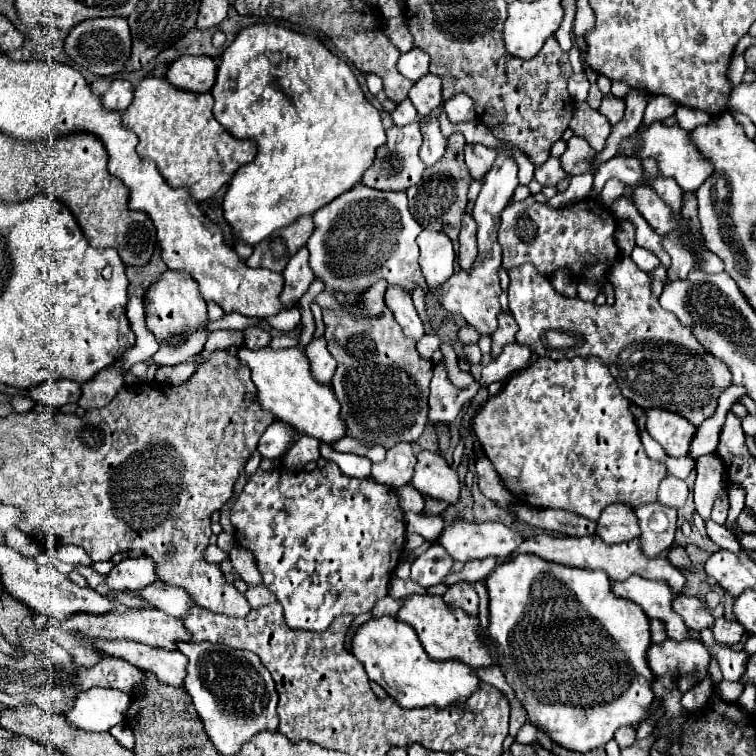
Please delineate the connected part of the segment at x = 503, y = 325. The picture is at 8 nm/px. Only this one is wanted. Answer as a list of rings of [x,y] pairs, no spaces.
[[[505,310],[499,312],[497,320],[499,320],[499,326],[497,326],[495,334],[493,334],[493,352],[491,352],[493,356],[497,356],[505,344],[515,342],[515,328],[517,328],[513,316],[509,312],[505,312]]]

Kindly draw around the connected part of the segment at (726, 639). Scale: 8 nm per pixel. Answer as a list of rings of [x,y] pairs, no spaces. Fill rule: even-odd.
[[[717,618],[715,628],[713,628],[713,636],[719,644],[723,646],[733,646],[741,640],[741,636],[745,634],[745,628],[741,622],[737,620],[729,620],[729,618]]]

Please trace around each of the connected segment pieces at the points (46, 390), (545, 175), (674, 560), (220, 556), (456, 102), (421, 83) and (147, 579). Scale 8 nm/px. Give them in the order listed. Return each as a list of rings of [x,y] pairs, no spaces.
[[[49,380],[31,388],[29,396],[35,403],[60,408],[69,402],[77,402],[79,390],[79,384],[75,384],[73,380]]]
[[[549,158],[547,162],[535,168],[535,180],[541,186],[557,186],[563,178],[569,178],[569,176],[559,168],[559,158]]]
[[[677,546],[677,548],[671,550],[669,560],[671,560],[671,564],[675,564],[677,568],[683,568],[683,570],[689,570],[689,568],[691,568],[691,560],[689,560],[685,548],[681,548],[681,546]]]
[[[209,544],[207,546],[207,550],[205,550],[205,556],[203,556],[207,562],[215,562],[215,564],[219,564],[221,560],[225,560],[227,558],[227,554],[219,548],[219,546],[215,546],[215,544]]]
[[[457,94],[443,104],[451,122],[467,122],[475,118],[475,104],[467,94]]]
[[[427,74],[421,80],[415,82],[415,86],[411,88],[411,96],[409,100],[413,102],[413,106],[417,108],[419,116],[427,116],[431,110],[439,108],[443,104],[443,96],[441,96],[441,80],[439,76]]]
[[[149,556],[125,558],[107,574],[107,584],[111,590],[135,590],[145,584],[153,584],[155,580],[155,562]]]

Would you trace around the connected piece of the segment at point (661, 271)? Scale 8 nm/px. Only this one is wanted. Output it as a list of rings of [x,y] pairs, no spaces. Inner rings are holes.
[[[657,266],[655,270],[649,272],[649,278],[651,278],[651,290],[653,290],[653,294],[659,296],[661,290],[663,290],[663,282],[667,280],[667,270],[663,266]]]

